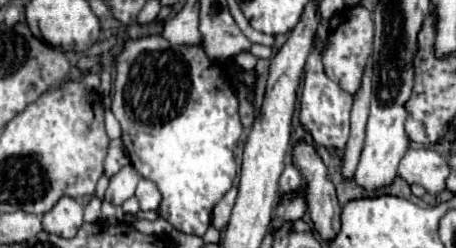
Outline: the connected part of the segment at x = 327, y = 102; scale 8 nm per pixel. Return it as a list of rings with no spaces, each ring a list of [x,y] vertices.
[[[325,37],[321,41],[317,41],[317,45],[311,51],[307,65],[305,65],[305,81],[303,81],[303,93],[301,93],[299,121],[311,133],[315,143],[321,143],[325,147],[345,149],[347,139],[349,139],[349,113],[351,113],[353,97],[349,93],[345,93],[335,81],[331,81],[325,75],[323,63],[321,63],[323,45],[325,45]]]

